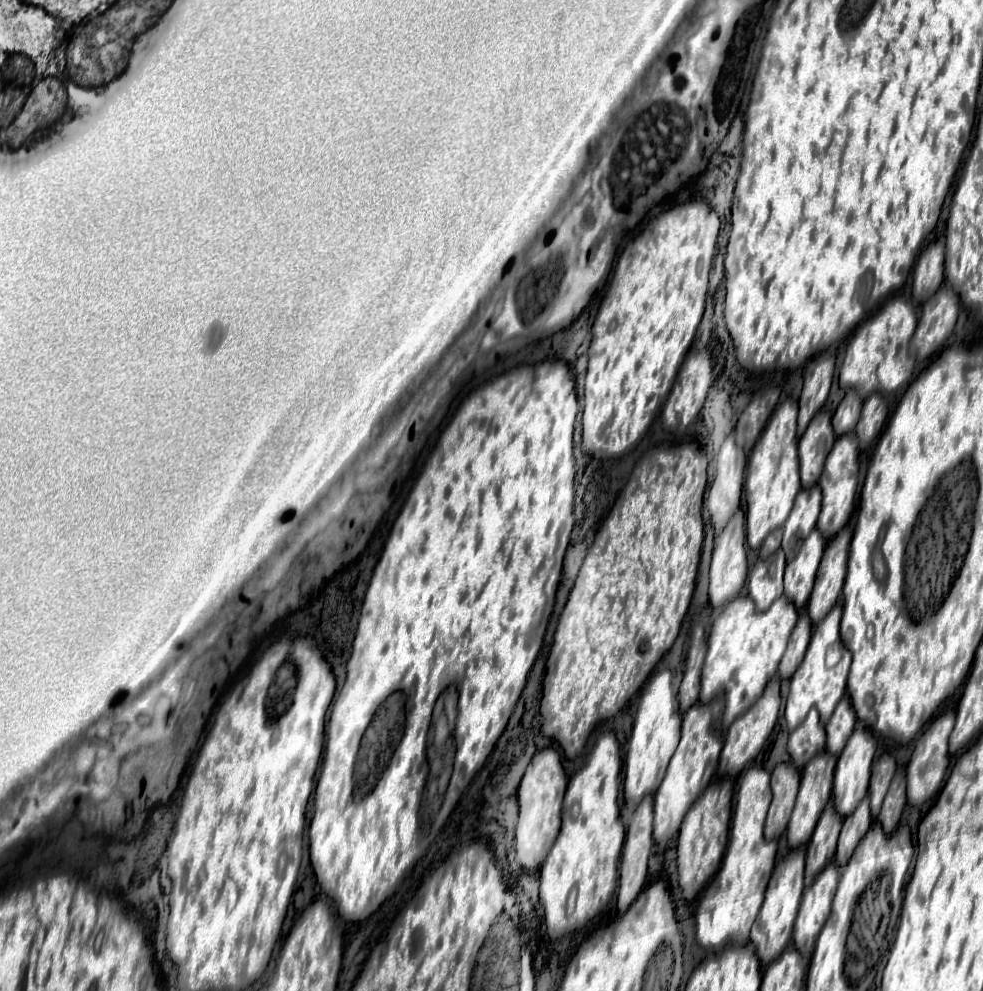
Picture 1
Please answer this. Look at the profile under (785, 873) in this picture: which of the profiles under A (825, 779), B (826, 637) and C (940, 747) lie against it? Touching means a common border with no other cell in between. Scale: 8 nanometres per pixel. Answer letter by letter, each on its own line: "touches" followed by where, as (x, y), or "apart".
A: touches (798, 847)
B: apart
C: apart

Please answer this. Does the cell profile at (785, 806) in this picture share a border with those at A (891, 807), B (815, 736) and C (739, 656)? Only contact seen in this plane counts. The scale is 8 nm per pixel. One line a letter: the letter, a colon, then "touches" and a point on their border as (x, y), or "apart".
A: apart
B: touches (795, 766)
C: apart

